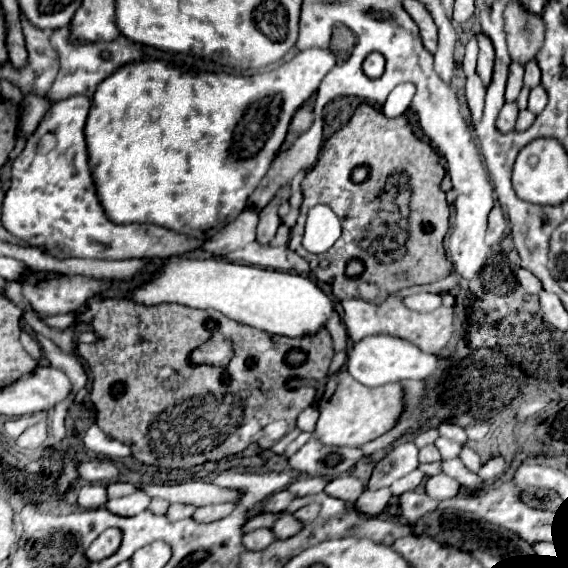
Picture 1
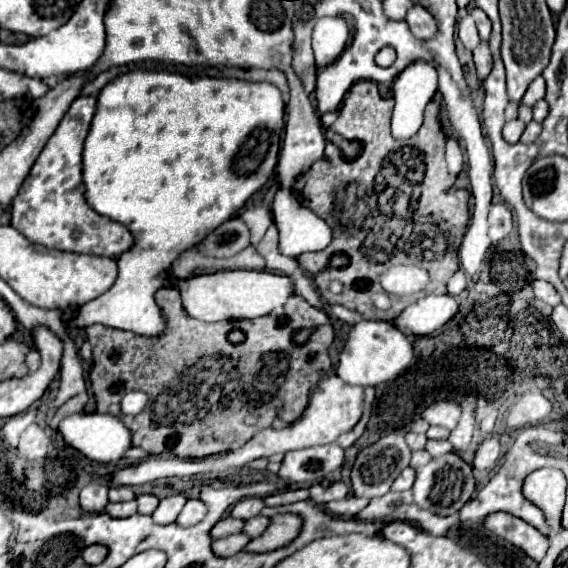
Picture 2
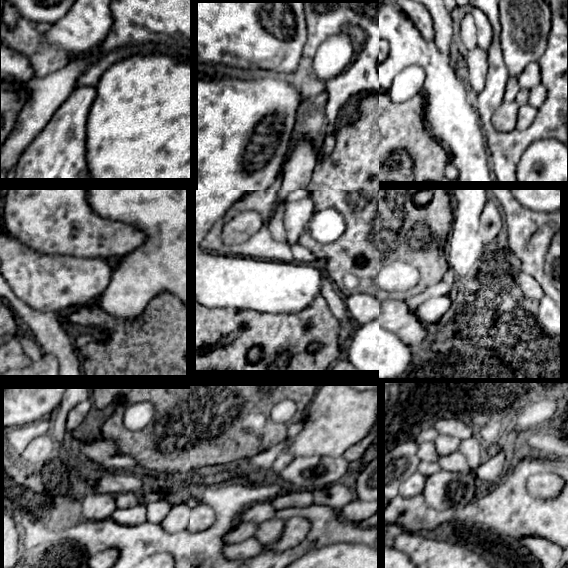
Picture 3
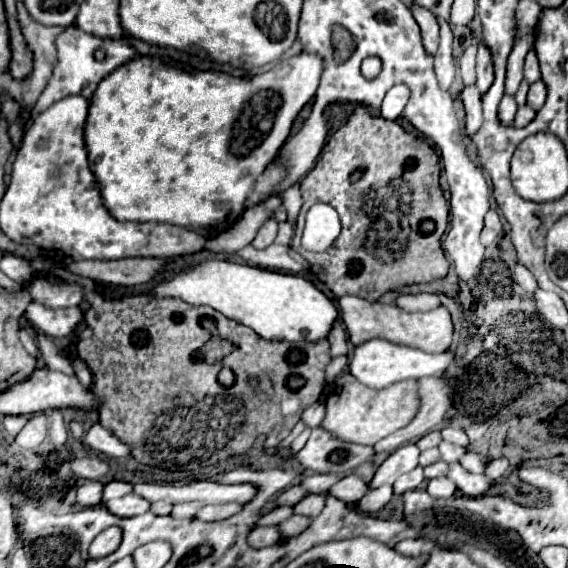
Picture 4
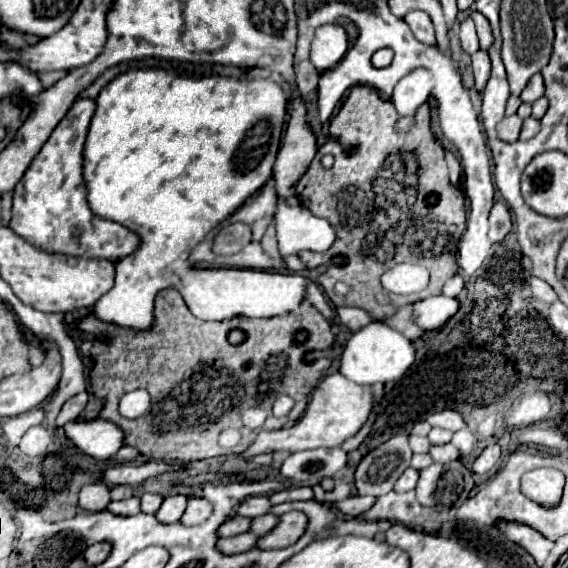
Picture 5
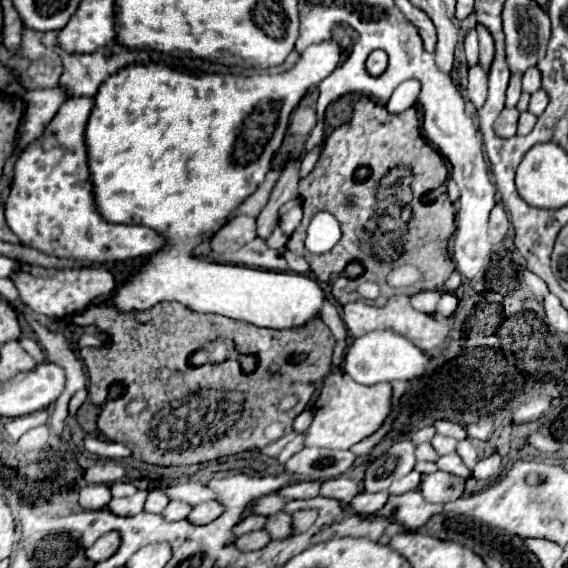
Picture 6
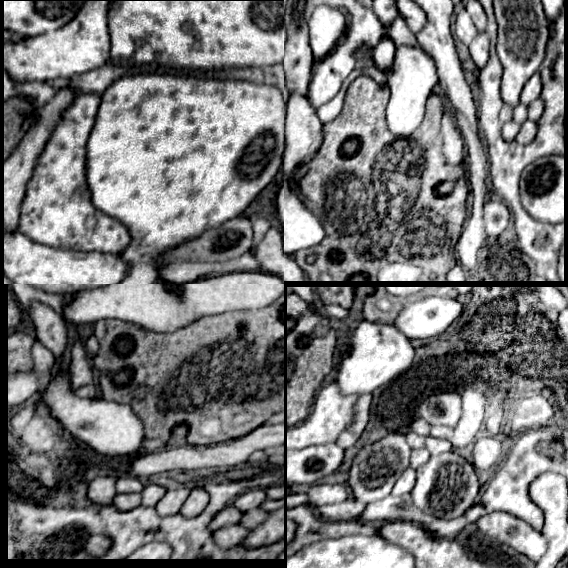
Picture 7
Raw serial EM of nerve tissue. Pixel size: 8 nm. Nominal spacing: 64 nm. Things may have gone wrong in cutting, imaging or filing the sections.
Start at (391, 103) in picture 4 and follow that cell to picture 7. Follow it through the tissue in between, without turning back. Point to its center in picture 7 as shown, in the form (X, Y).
(415, 75)

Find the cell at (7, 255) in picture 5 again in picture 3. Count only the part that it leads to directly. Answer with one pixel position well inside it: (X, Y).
(47, 282)

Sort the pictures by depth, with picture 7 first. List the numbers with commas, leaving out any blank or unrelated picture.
7, 2, 5, 3, 6, 1, 4

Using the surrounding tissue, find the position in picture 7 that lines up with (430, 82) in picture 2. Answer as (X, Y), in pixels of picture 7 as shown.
(426, 79)

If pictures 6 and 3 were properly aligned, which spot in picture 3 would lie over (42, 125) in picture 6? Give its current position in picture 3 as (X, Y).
(43, 113)

